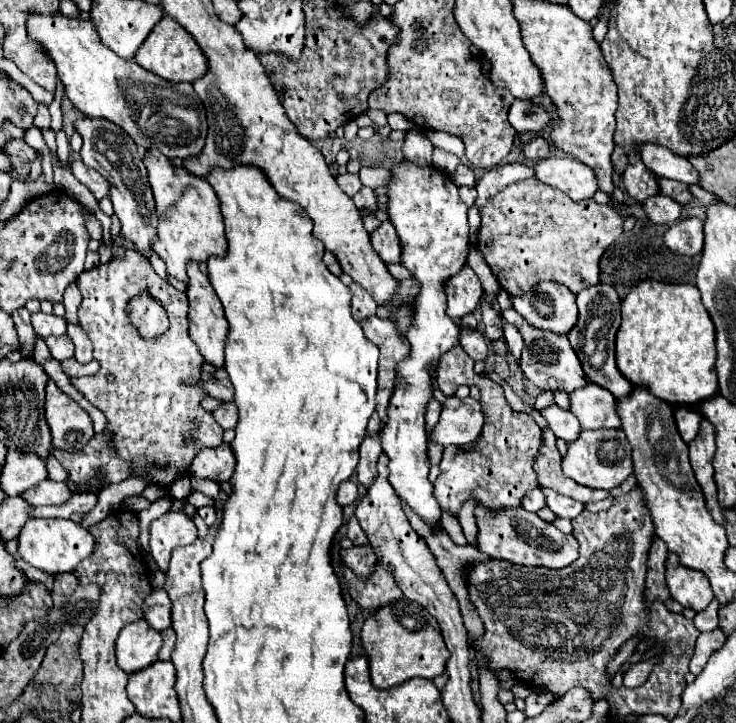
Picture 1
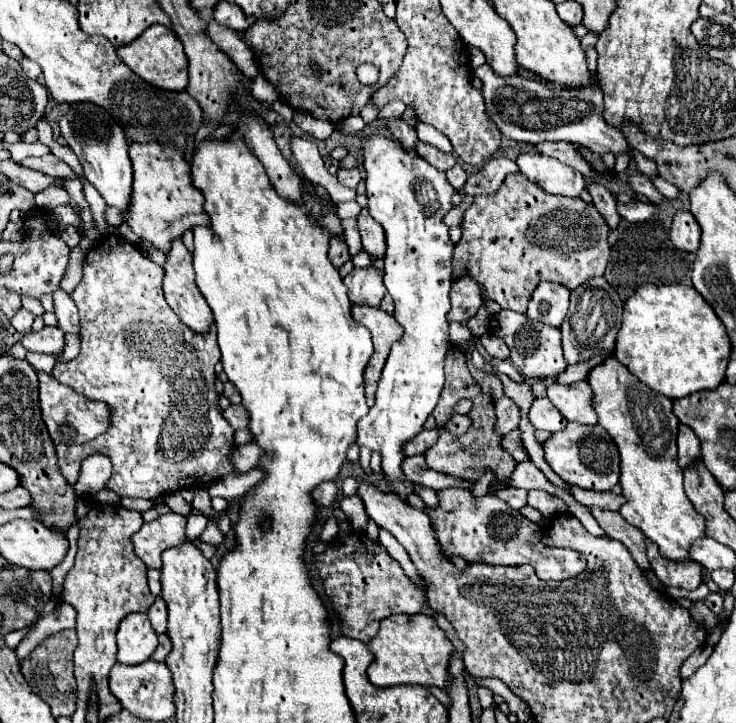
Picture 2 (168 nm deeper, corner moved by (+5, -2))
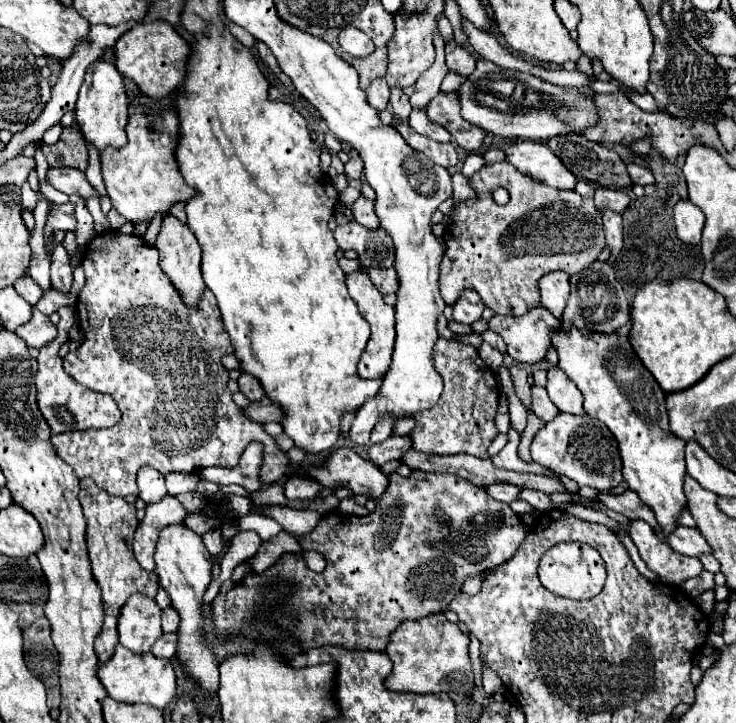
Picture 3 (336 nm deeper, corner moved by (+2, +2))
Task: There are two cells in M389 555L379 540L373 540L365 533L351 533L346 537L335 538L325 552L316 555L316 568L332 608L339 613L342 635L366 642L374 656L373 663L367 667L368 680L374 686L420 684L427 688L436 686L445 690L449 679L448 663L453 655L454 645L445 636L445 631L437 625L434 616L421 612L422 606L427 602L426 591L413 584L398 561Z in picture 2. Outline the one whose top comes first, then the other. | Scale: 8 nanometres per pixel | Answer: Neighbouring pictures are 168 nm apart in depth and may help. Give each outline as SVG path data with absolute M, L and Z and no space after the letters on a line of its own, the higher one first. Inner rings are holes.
M351 533L346 537L337 537L330 542L329 548L319 555L316 555L316 568L323 581L324 591L332 608L339 613L342 623L342 635L349 638L356 638L361 642L370 642L377 631L381 620L393 614L418 614L424 603L427 602L426 591L419 589L412 580L406 576L397 560L389 556L385 546L379 540L367 537L365 533Z
M421 611L412 615L393 614L381 620L377 635L367 643L374 656L373 663L367 667L368 680L377 687L420 684L445 690L449 679L448 663L454 645L435 620L434 616Z

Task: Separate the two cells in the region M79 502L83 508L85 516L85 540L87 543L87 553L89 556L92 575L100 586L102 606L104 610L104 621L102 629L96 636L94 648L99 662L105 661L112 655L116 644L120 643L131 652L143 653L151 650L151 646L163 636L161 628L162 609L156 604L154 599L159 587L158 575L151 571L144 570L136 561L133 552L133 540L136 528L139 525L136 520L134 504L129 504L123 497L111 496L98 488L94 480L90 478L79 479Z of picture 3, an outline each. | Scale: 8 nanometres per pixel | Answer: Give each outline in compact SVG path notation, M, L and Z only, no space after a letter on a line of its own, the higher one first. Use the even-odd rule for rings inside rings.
M86 477L79 479L78 498L85 516L85 540L92 575L100 586L104 610L102 629L96 636L94 644L96 656L101 662L112 655L113 649L119 643L118 615L128 597L132 594L144 594L144 596L155 598L159 582L155 572L147 572L138 564L133 552L134 535L139 525L134 504L129 504L123 497L107 494L102 488L98 488L94 480Z
M144 594L128 597L118 615L119 643L131 652L143 653L163 636L161 628L162 609L154 598Z

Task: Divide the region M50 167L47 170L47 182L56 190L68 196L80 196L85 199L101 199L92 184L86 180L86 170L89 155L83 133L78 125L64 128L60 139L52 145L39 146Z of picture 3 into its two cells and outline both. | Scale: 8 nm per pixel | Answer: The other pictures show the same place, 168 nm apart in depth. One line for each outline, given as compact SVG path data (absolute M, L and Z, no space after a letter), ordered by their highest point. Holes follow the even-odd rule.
M76 124L70 128L64 128L56 143L52 143L52 145L41 143L39 147L42 149L50 169L70 167L84 171L89 164L86 141Z
M70 167L51 168L47 171L47 182L68 196L80 196L87 200L93 198L98 200L102 197L86 180L84 171Z

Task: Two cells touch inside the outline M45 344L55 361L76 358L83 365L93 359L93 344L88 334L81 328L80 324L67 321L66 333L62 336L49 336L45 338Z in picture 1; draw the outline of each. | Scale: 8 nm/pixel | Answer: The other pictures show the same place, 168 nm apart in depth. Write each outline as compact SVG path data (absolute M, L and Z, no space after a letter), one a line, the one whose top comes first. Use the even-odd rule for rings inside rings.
M67 321L65 334L67 334L67 336L71 338L72 343L74 343L75 354L73 358L76 358L76 360L83 365L90 363L93 359L93 344L80 324L73 324L73 322Z
M64 333L62 336L49 336L45 338L45 344L52 354L52 358L55 358L55 361L67 360L67 358L72 358L75 354L75 346L72 343L70 337Z

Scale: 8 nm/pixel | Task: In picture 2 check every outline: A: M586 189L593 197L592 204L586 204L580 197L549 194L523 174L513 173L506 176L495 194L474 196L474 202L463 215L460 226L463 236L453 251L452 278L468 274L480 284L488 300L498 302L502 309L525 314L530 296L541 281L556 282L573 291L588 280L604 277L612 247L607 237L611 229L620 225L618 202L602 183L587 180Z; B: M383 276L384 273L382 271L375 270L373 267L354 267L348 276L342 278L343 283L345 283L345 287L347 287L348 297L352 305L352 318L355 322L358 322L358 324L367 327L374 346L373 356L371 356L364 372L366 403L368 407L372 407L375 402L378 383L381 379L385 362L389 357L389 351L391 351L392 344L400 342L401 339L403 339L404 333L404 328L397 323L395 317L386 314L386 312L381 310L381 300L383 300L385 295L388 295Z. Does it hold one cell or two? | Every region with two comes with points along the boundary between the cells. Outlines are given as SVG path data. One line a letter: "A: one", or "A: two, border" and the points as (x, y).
A: two, border (592, 202), (601, 216), (610, 229)
B: two, border (352, 305), (366, 306), (379, 307)

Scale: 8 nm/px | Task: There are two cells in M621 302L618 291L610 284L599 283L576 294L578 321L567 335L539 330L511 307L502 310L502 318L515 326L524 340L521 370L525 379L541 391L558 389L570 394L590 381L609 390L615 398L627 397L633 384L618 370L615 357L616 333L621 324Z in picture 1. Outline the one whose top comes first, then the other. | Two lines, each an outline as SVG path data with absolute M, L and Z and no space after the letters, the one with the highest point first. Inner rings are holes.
M599 283L581 290L576 294L578 321L567 334L587 381L606 388L615 398L627 397L633 386L618 370L615 357L616 333L621 324L621 302L618 291L610 284Z
M513 307L502 310L501 315L508 324L517 328L524 340L519 366L521 366L527 381L540 388L541 391L550 391L551 393L560 389L570 394L570 392L586 386L587 379L584 375L584 369L582 369L578 355L570 345L567 335L537 329L528 324L528 321Z

